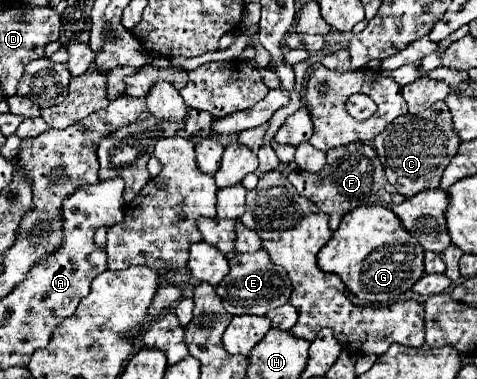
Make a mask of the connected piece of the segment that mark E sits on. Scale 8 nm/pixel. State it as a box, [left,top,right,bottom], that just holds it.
[216,249,290,315]

